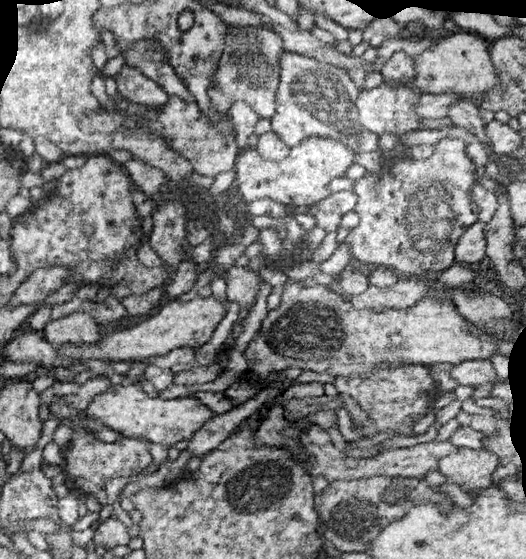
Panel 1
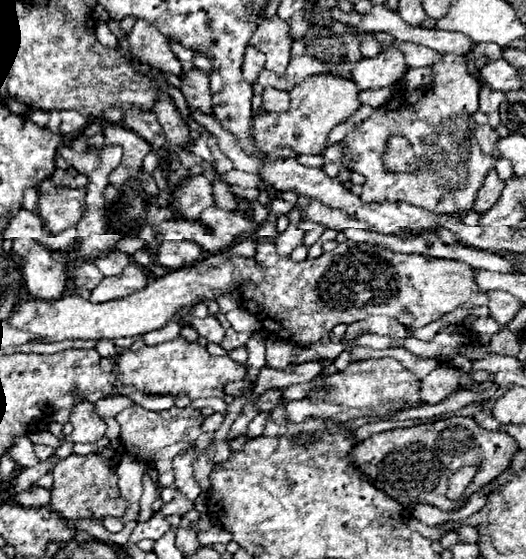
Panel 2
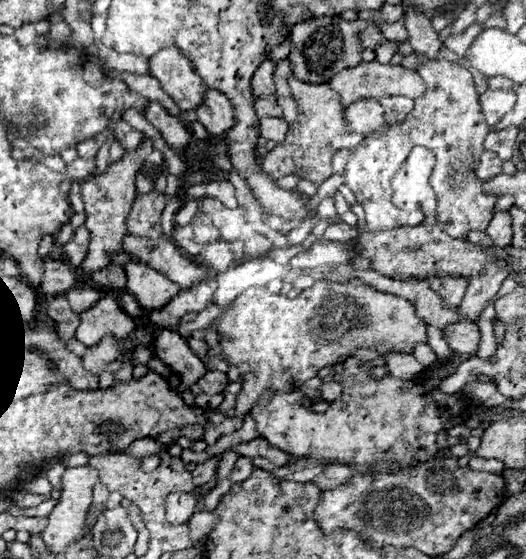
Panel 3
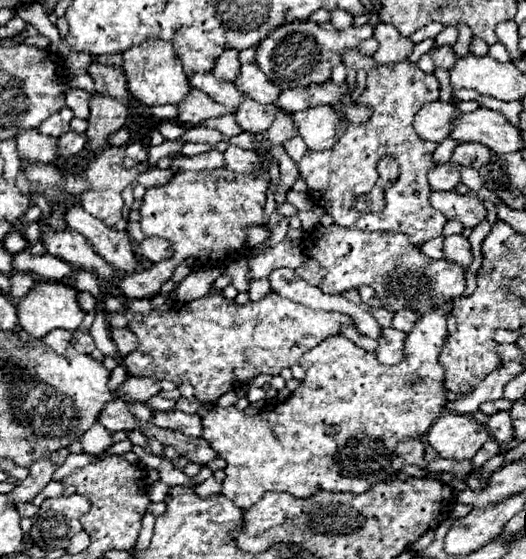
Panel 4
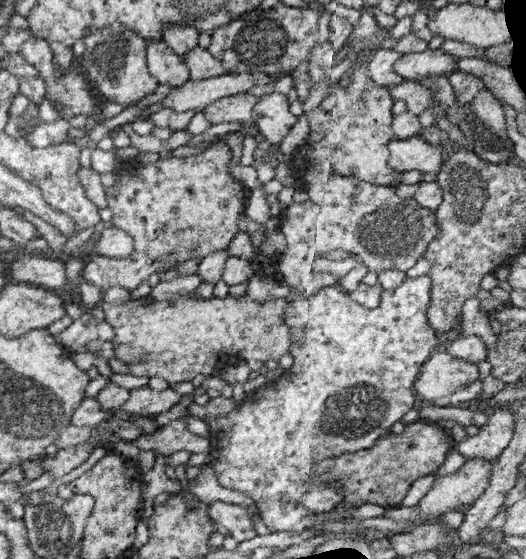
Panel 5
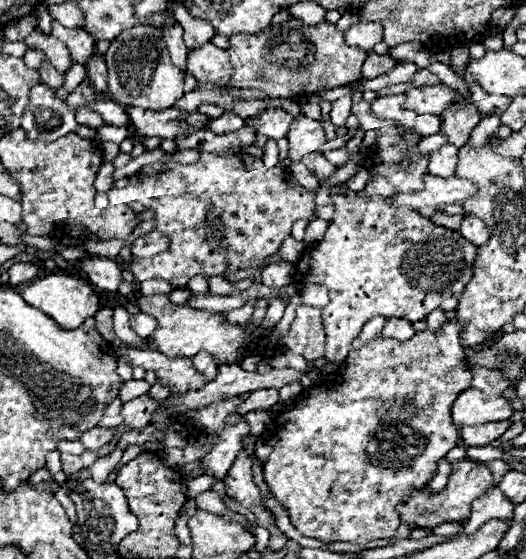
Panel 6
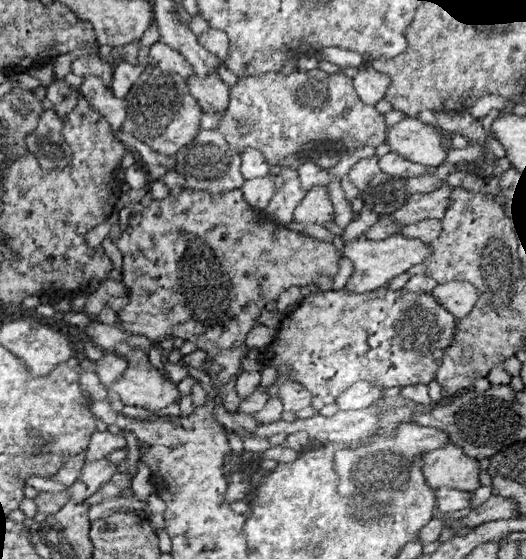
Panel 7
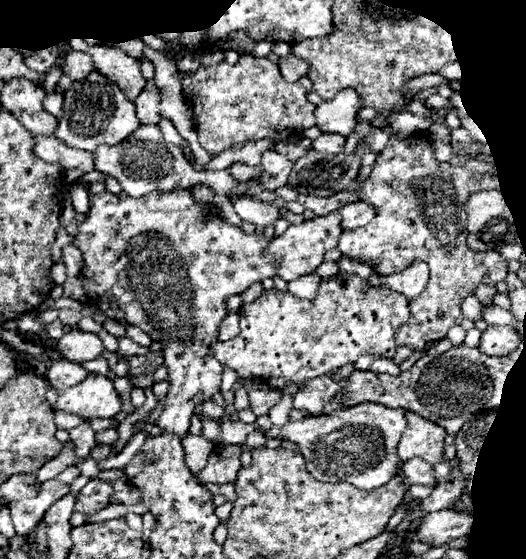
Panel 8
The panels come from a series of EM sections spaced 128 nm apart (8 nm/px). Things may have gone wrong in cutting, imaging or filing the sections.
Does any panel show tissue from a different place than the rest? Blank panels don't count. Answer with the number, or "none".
none

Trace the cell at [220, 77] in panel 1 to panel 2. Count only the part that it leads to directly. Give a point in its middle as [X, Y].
[273, 36]

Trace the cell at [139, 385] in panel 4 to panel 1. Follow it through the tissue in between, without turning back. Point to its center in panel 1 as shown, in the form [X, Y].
[203, 374]

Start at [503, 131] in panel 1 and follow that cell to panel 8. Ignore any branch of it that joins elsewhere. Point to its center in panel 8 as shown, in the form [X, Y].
[333, 144]

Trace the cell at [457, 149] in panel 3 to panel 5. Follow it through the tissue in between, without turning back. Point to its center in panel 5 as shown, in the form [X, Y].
[347, 132]

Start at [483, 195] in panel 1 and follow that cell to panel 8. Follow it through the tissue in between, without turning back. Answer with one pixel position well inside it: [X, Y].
[354, 216]

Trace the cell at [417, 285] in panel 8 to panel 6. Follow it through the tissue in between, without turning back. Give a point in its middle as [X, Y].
[474, 229]

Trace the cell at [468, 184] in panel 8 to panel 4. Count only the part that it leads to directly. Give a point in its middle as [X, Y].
[470, 355]

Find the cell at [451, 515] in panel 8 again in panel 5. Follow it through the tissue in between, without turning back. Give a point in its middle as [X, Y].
[488, 446]

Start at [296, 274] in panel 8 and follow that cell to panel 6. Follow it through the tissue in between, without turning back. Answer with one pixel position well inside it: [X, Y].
[453, 190]

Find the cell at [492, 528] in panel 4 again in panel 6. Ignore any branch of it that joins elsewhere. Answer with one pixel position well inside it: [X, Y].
[444, 558]

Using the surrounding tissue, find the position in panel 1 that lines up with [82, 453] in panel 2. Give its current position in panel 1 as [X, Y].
[21, 487]

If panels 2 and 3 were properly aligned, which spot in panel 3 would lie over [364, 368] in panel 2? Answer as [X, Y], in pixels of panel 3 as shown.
[349, 406]

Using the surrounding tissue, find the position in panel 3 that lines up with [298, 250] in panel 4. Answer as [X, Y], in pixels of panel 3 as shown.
[339, 247]

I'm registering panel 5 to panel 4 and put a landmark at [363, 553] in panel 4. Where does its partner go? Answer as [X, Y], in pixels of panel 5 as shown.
[365, 502]

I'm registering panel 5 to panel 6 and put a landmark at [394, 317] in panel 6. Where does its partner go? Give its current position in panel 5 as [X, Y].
[350, 286]

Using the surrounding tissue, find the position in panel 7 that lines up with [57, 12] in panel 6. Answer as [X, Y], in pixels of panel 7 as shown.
[78, 51]

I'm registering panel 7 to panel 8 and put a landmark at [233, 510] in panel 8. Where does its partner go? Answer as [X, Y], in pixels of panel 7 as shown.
[254, 518]

